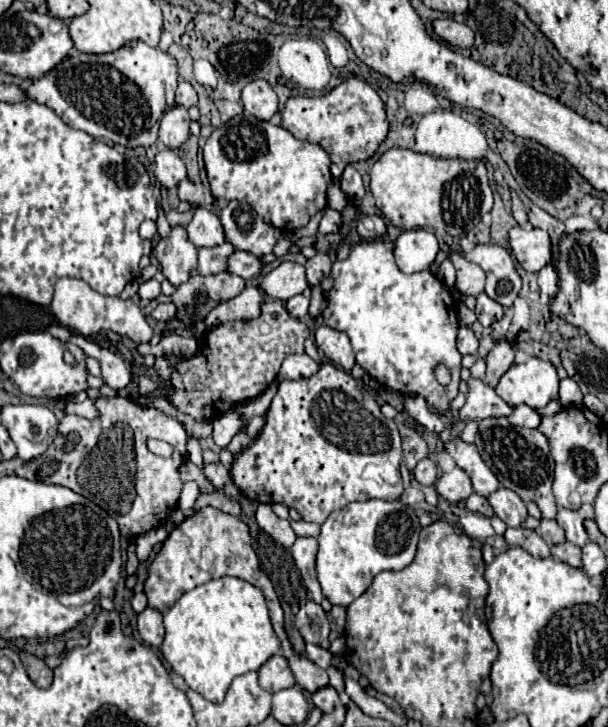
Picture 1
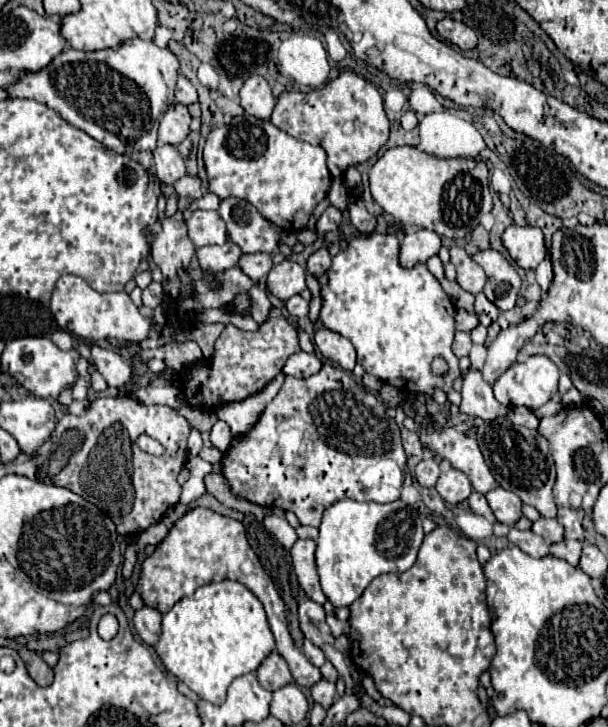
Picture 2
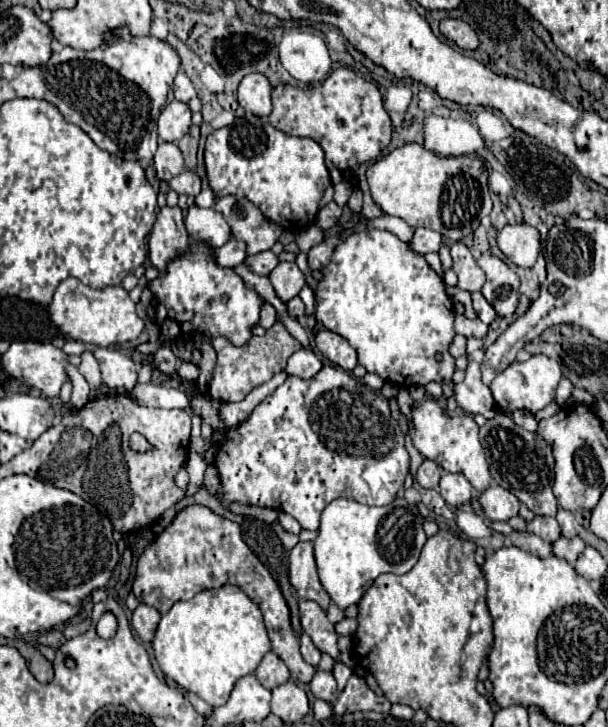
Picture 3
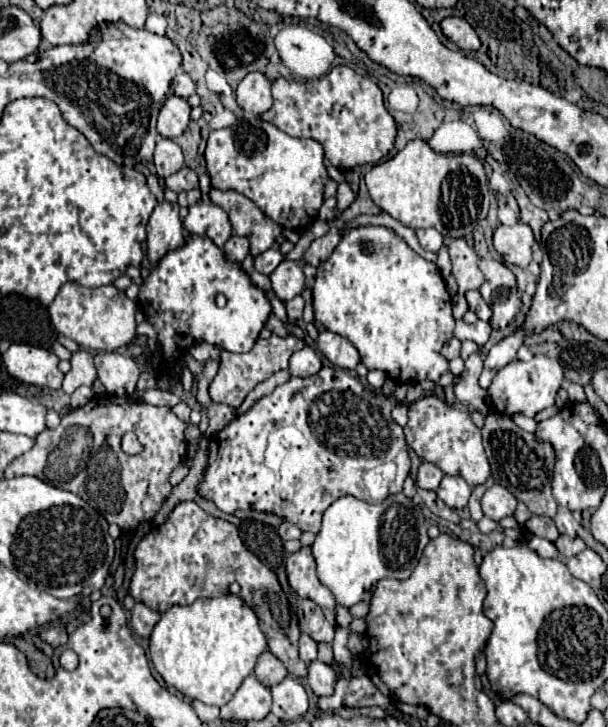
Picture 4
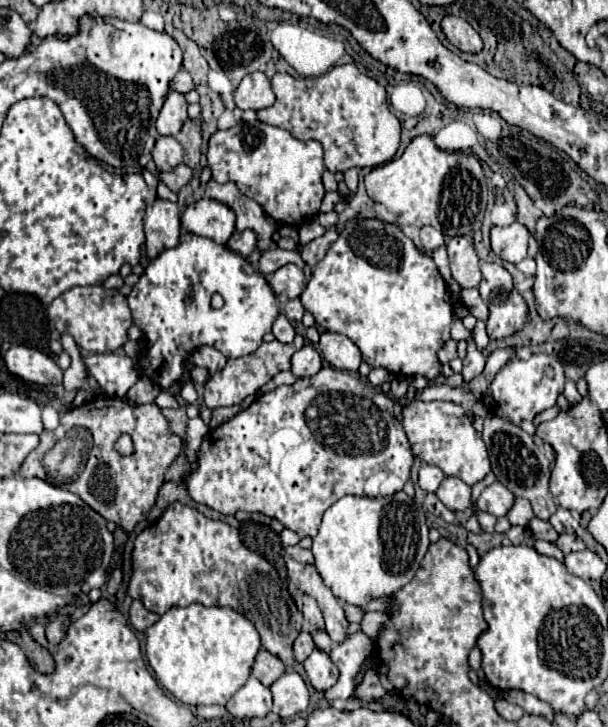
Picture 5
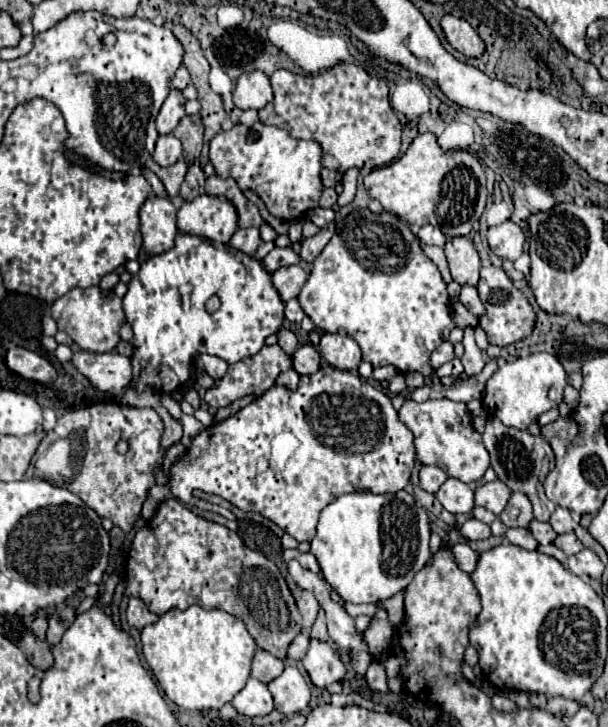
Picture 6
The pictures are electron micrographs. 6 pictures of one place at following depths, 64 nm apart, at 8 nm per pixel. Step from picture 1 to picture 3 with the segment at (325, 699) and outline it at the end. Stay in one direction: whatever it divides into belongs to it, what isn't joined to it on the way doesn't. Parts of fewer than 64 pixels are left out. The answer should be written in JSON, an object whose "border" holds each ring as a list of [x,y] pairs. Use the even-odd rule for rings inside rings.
{"border":[[[316,668],[316,676],[310,682],[310,690],[314,694],[314,698],[326,700],[326,702],[334,702],[338,698],[338,688],[336,688],[336,680],[332,674],[322,672],[320,668]]]}

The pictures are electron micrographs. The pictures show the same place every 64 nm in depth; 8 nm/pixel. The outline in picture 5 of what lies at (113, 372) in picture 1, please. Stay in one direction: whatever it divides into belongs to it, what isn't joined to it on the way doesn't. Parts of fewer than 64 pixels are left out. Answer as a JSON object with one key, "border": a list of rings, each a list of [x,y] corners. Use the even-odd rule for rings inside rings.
{"border":[[[122,352],[90,354],[84,358],[90,376],[94,376],[108,396],[124,398],[126,392],[136,384],[140,370],[136,360],[124,356]]]}

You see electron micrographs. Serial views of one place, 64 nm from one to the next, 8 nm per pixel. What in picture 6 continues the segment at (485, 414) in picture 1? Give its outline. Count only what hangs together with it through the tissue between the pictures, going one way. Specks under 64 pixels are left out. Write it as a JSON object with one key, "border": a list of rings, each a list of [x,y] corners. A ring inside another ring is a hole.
{"border":[[[466,326],[464,328],[464,340],[462,340],[466,352],[462,356],[462,364],[464,364],[464,372],[466,376],[476,376],[482,372],[484,368],[484,356],[482,356],[482,350],[476,346],[474,342],[474,328],[472,326]]]}

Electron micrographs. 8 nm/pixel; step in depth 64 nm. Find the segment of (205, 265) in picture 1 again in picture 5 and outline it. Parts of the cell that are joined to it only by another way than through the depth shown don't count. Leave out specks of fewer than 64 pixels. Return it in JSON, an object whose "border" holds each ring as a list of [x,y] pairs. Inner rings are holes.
{"border":[[[244,230],[244,232],[234,232],[232,238],[226,242],[228,248],[232,248],[232,252],[240,254],[240,256],[248,256],[254,248],[256,248],[256,234],[252,230]]]}

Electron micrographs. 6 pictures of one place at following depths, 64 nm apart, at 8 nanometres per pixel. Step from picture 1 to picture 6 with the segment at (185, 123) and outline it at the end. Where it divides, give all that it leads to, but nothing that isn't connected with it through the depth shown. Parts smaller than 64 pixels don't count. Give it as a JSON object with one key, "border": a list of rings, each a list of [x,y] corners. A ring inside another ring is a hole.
{"border":[[[170,90],[166,102],[162,104],[162,110],[156,118],[156,128],[158,128],[158,134],[172,134],[176,124],[186,116],[184,112],[184,96],[180,90]]]}

